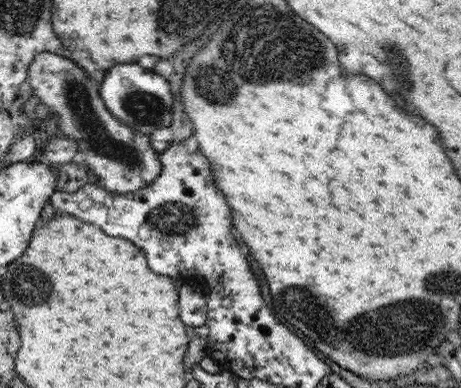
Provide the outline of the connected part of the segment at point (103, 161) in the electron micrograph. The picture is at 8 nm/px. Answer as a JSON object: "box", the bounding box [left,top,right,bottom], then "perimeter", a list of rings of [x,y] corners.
{"box":[29,52,161,196],"perimeter":[[[40,52],[30,65],[29,84],[33,96],[49,105],[50,114],[57,116],[59,130],[78,144],[77,159],[83,158],[91,182],[123,196],[142,191],[161,175],[161,162],[151,148],[149,134],[139,133],[119,121],[102,99],[98,82],[87,78],[75,62],[51,52]]]}

